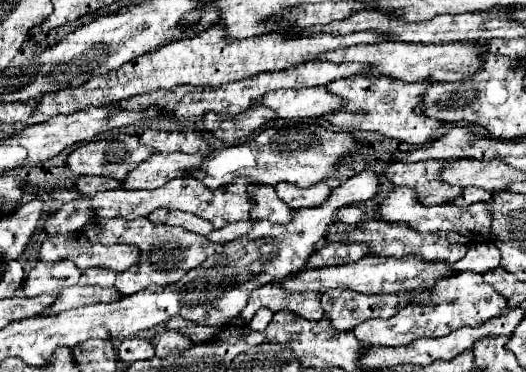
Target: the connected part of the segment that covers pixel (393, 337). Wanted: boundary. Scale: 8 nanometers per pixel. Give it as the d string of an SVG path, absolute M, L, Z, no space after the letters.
M463 271L449 279L441 279L433 289L421 291L403 311L399 311L399 315L391 319L369 319L367 323L361 323L359 327L355 327L353 335L363 343L401 347L421 337L445 337L461 327L483 325L503 309L507 309L507 301L495 295L495 289L487 287L479 273Z

